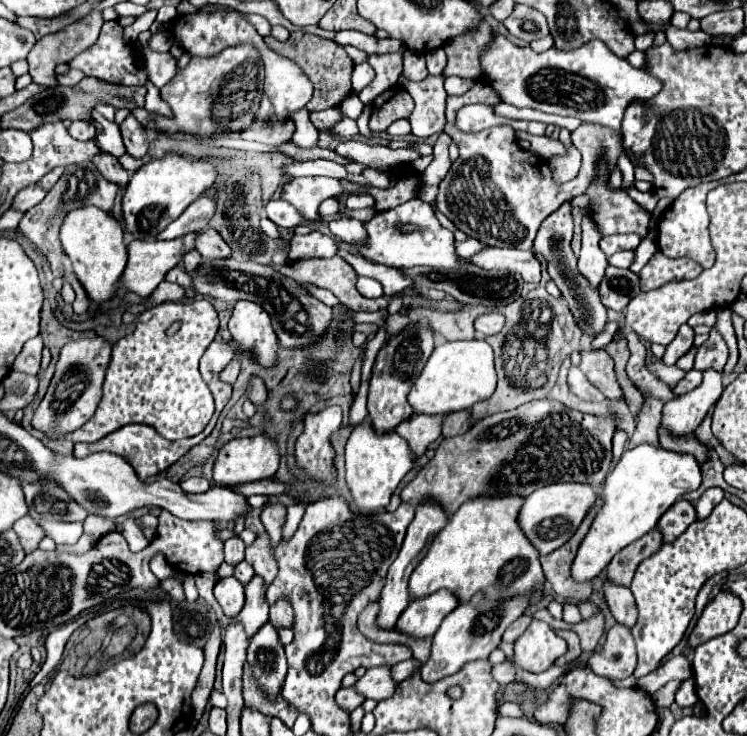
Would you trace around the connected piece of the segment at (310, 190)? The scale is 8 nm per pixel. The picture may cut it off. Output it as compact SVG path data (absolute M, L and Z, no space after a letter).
M294 177L282 189L282 199L292 203L310 223L318 221L318 205L330 195L342 195L344 185L330 177Z

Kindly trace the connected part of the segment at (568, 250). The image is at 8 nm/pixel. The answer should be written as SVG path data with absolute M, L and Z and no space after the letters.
M564 203L558 211L554 211L550 217L546 217L542 221L538 235L534 239L534 251L538 251L546 259L546 271L548 271L550 279L558 285L562 299L568 303L568 309L572 311L576 325L580 327L582 335L586 335L588 339L594 339L606 327L606 307L600 303L598 291L592 291L592 287L588 287L588 279L584 279L580 275L580 271L576 269L576 255L572 253L572 247L570 247L572 229L574 229L574 225L572 225L572 205Z

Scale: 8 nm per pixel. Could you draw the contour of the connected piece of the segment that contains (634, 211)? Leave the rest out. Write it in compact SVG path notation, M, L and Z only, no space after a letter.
M604 161L600 163L596 183L588 187L588 195L594 199L590 211L602 235L638 233L642 239L646 237L644 231L648 231L650 215L638 203L634 203L622 189L614 191L608 187L608 173Z

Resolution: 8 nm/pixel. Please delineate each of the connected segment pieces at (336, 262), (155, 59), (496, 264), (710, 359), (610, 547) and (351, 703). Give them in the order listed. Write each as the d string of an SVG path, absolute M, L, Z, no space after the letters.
M338 255L330 259L300 259L284 263L278 269L282 275L294 279L300 285L312 283L316 287L332 291L352 311L380 311L388 307L386 297L366 299L356 291L356 271Z
M144 31L138 36L138 41L144 45L144 53L146 53L146 67L148 67L148 79L154 83L154 87L164 87L178 71L176 67L176 59L172 57L172 53L156 53L148 47L152 33Z
M486 247L470 257L470 263L484 269L510 269L518 271L524 281L540 283L540 263L532 251L520 249L492 249Z
M712 329L708 341L696 349L694 369L700 369L700 371L704 371L704 369L722 371L726 361L728 361L728 347L726 347L722 335L716 329Z
M638 445L624 451L622 459L614 465L612 473L600 487L604 505L600 507L588 535L578 549L578 555L572 563L572 577L576 581L590 581L598 577L620 549L652 531L668 507L698 487L700 467L692 455L682 455L652 445Z
M352 685L352 687L342 687L342 689L336 693L336 701L338 701L340 707L346 709L346 711L354 711L358 705L364 703L364 699L366 699L366 697L360 695L354 685Z

